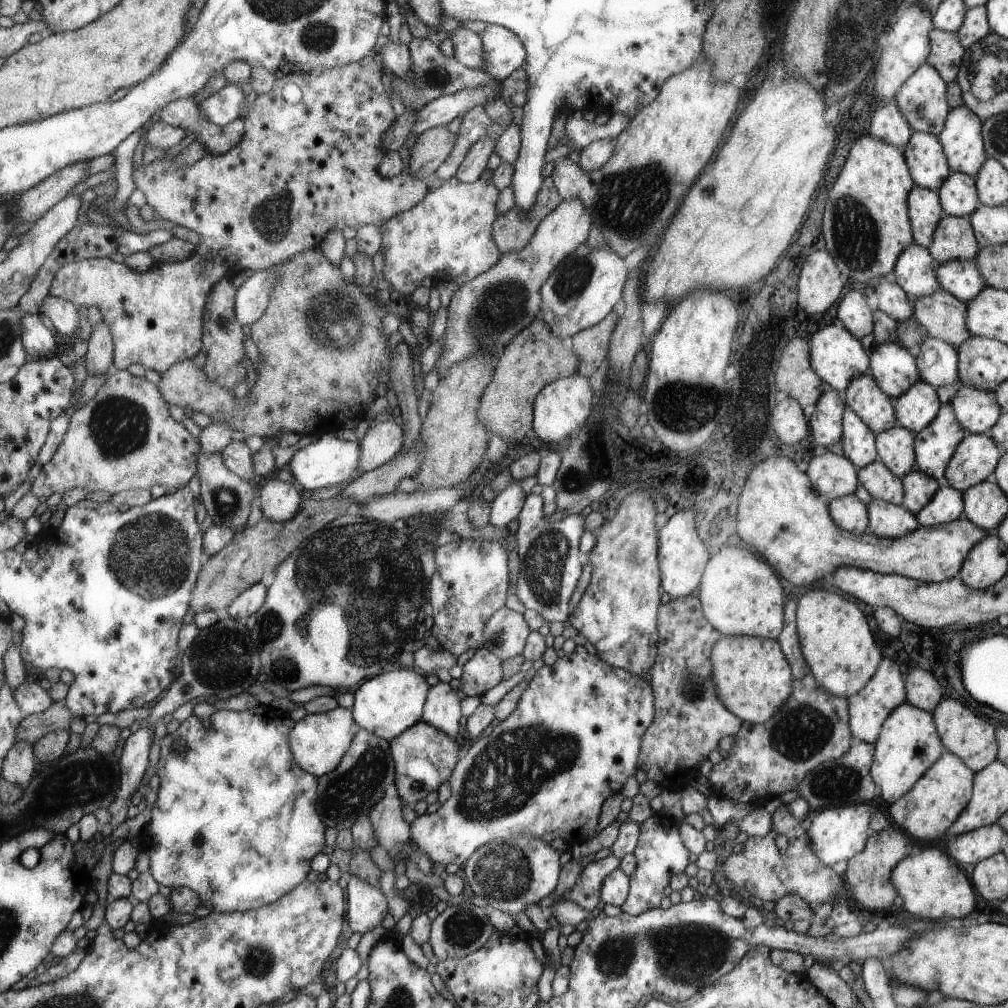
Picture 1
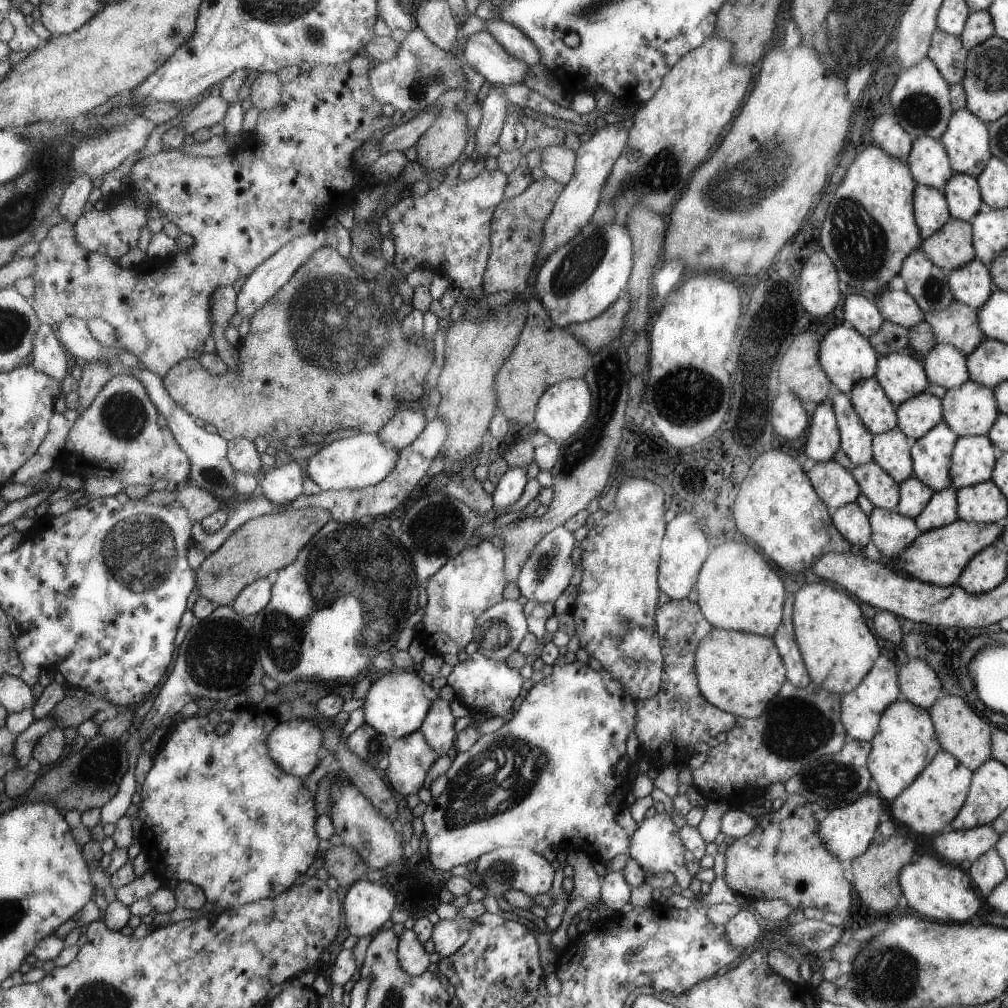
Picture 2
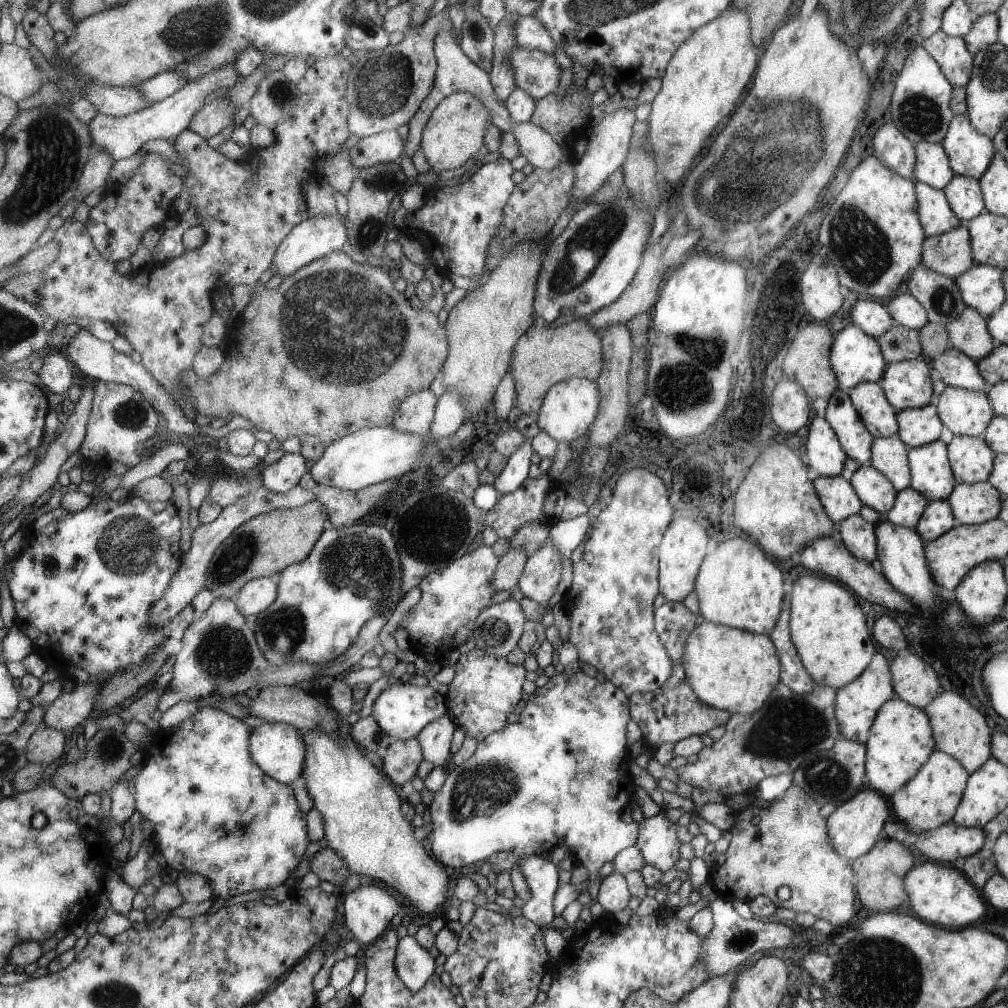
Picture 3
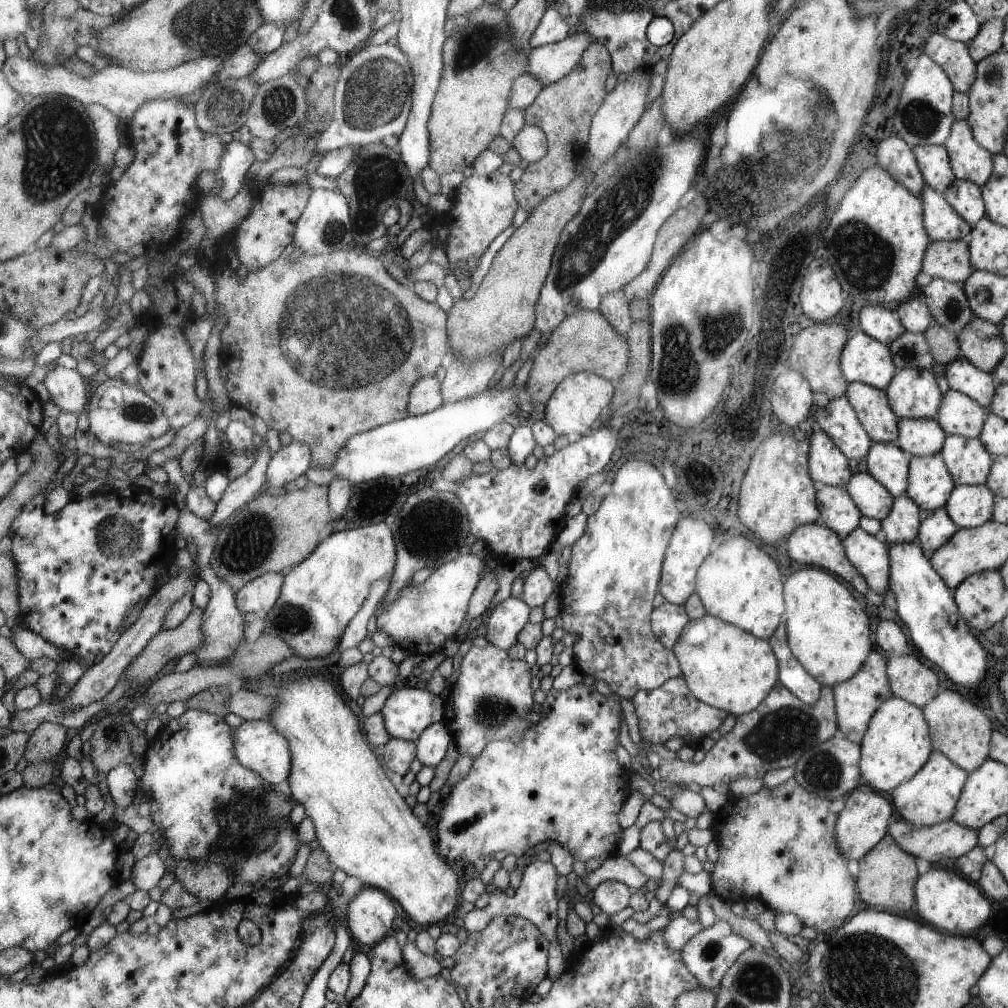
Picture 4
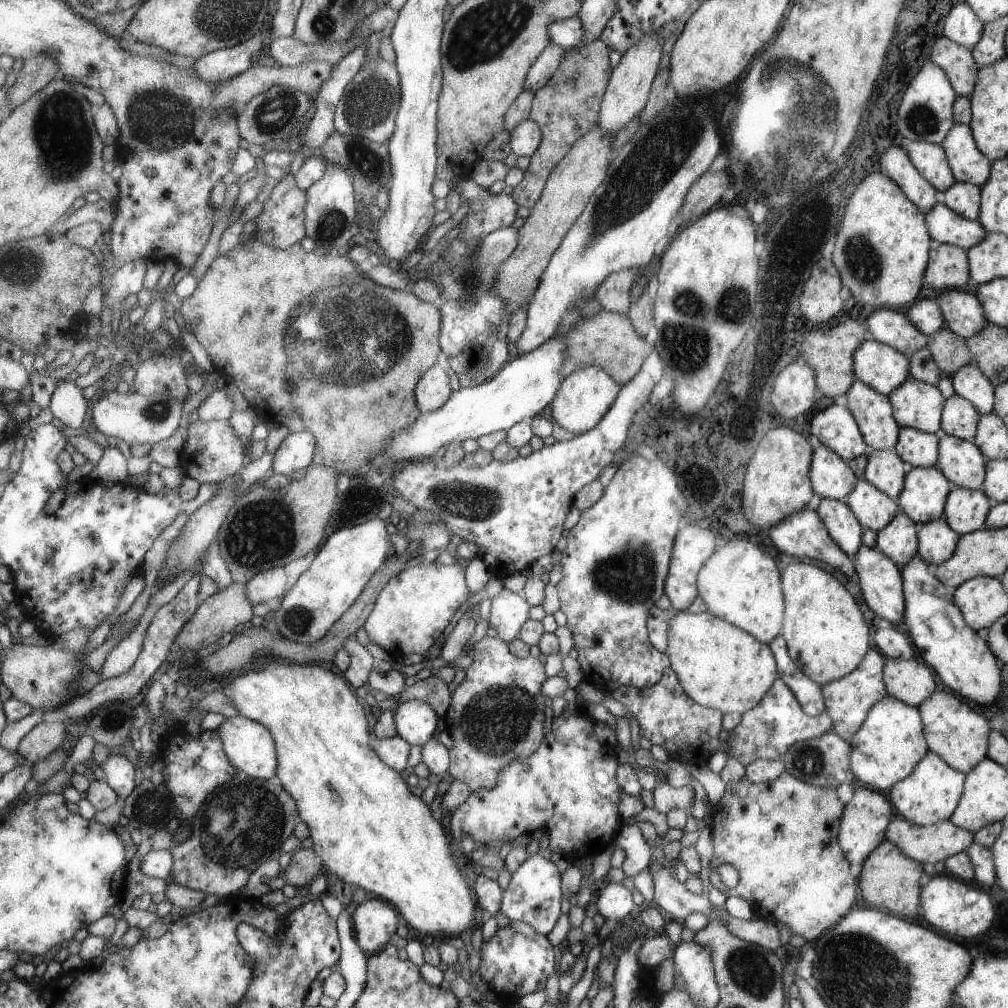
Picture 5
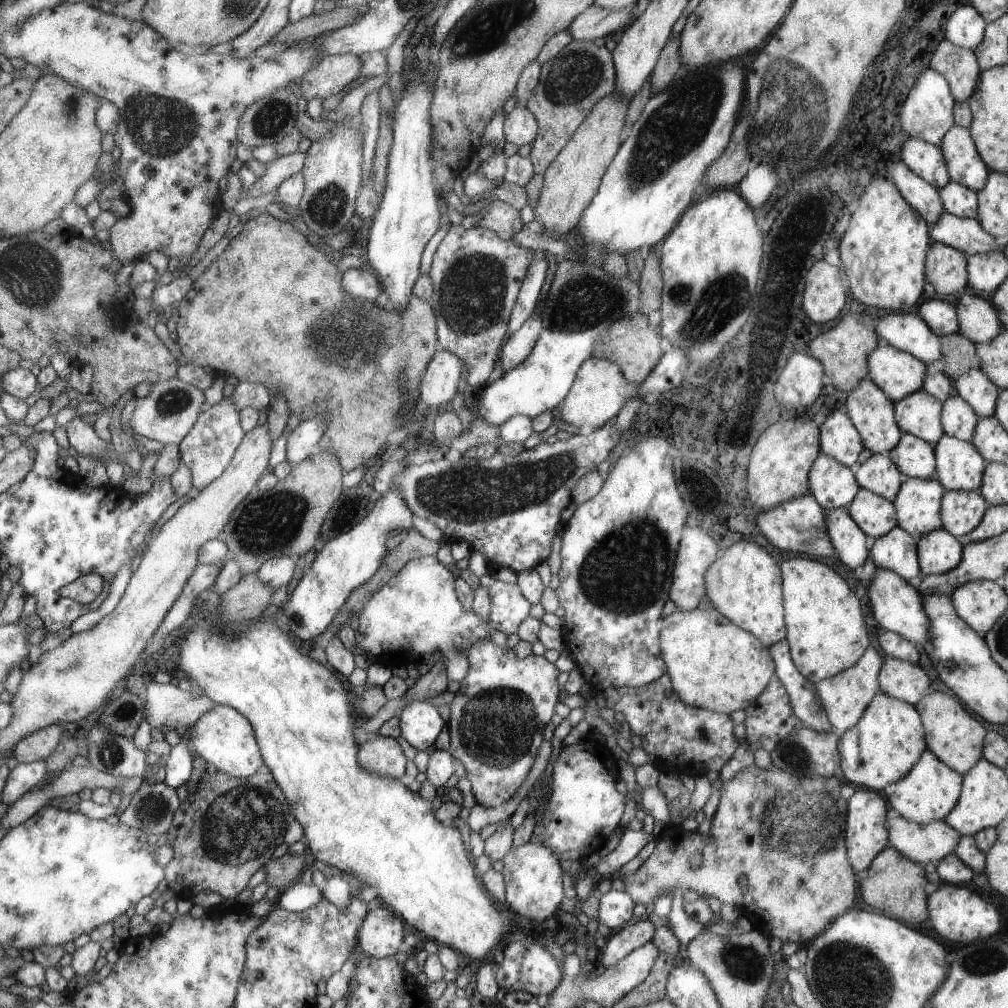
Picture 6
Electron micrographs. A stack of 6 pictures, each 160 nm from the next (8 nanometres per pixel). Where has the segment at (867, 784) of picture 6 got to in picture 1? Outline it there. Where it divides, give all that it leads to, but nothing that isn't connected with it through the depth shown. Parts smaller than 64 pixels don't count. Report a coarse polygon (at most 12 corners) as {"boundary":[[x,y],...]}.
{"boundary":[[896,706],[871,775],[888,805],[944,750],[932,714]]}

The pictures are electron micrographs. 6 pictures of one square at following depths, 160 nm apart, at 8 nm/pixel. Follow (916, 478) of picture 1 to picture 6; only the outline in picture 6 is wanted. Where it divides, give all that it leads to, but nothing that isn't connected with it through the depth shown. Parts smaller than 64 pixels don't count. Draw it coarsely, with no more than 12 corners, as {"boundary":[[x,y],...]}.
{"boundary":[[899,525],[877,537],[877,569],[911,584],[921,570],[915,540]]}

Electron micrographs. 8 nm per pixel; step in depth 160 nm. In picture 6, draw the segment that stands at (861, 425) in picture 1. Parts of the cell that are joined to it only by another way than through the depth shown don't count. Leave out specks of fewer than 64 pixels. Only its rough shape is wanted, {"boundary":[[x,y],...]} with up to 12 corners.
{"boundary":[[843,410],[821,419],[821,452],[851,466],[861,450]]}

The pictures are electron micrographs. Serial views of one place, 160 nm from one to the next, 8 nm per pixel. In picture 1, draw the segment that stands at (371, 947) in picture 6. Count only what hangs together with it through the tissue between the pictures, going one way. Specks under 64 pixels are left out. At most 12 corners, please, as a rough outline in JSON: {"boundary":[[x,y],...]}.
{"boundary":[[351,875],[347,922],[360,935],[381,923],[387,897]]}

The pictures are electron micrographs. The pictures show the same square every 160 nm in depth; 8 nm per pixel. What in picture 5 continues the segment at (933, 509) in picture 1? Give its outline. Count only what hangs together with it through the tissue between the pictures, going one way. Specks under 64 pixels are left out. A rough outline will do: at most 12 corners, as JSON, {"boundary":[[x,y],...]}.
{"boundary":[[942,516],[917,531],[917,554],[932,569],[958,537]]}

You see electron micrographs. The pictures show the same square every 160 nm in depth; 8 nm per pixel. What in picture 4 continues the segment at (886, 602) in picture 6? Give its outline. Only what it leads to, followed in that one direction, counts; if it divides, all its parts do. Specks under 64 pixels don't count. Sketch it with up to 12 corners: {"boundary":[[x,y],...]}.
{"boundary":[[859,524],[843,539],[849,562],[884,599],[888,547]]}

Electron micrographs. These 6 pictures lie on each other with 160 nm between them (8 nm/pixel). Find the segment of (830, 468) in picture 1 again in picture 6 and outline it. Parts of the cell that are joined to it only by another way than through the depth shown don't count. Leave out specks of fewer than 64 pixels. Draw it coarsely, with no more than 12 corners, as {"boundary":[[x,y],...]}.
{"boundary":[[846,507],[824,517],[837,558],[859,571],[867,558],[864,532]]}

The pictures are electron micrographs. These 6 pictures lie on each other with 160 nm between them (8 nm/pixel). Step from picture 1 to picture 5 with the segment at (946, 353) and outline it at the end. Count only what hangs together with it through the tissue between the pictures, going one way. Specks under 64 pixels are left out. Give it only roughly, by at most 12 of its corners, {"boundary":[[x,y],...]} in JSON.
{"boundary":[[971,362],[951,376],[954,393],[979,415],[992,412],[995,385]]}

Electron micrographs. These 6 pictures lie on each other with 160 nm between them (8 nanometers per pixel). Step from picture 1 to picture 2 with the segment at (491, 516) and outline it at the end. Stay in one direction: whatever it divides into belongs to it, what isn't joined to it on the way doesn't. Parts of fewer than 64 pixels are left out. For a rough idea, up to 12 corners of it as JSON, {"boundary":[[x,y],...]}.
{"boundary":[[508,467],[492,492],[492,508],[508,510],[528,479],[521,467]]}

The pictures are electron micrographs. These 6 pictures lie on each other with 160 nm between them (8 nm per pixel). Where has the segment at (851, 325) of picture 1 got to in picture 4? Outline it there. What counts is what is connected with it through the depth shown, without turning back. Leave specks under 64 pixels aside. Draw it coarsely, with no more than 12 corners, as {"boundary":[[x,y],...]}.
{"boundary":[[861,304],[859,330],[889,344],[905,331],[894,308]]}

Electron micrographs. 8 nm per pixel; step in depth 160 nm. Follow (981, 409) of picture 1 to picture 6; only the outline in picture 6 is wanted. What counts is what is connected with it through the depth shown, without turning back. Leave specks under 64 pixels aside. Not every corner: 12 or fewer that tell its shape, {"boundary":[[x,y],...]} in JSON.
{"boundary":[[960,395],[943,400],[944,435],[971,442],[976,411]]}

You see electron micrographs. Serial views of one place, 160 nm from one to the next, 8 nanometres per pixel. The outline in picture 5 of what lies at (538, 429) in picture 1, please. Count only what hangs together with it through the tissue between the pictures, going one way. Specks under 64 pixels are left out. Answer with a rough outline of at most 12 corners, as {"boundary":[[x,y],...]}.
{"boundary":[[601,367],[561,381],[551,416],[574,434],[592,429],[620,387]]}

